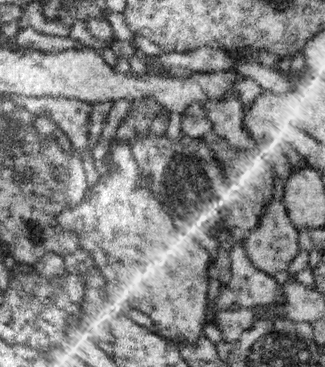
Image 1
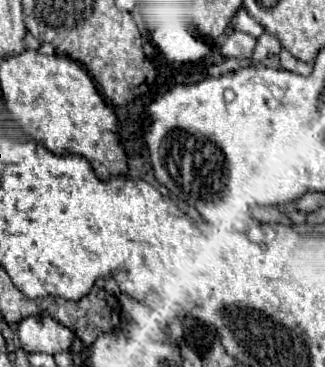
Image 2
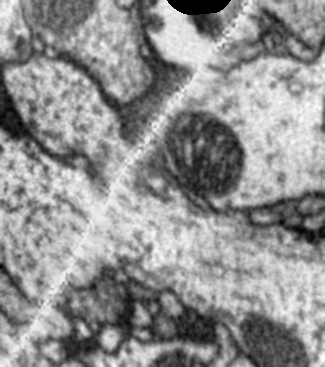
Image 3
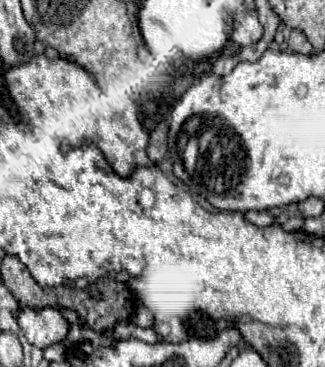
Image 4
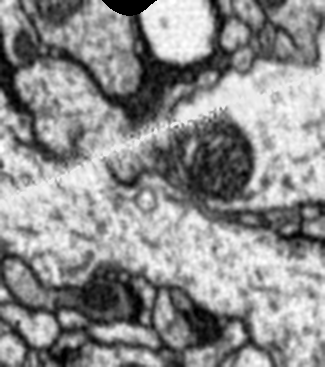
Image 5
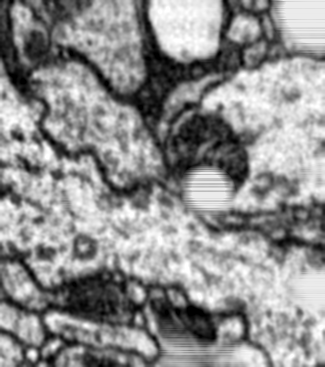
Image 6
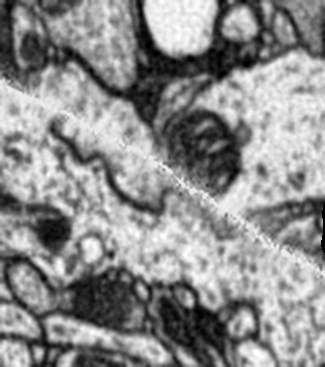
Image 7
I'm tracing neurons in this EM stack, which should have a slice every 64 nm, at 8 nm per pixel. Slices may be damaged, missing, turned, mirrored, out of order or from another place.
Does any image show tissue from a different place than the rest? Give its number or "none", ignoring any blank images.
1

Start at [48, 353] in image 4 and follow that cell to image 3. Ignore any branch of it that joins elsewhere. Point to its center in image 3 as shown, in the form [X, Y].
[55, 351]

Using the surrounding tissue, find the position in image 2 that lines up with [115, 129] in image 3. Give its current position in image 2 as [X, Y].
[115, 128]

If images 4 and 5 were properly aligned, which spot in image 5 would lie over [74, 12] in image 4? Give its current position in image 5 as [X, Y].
[74, 9]

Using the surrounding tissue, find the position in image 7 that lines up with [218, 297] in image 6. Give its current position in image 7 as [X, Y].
[225, 301]

